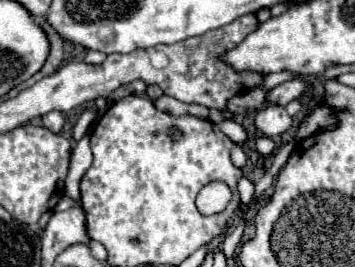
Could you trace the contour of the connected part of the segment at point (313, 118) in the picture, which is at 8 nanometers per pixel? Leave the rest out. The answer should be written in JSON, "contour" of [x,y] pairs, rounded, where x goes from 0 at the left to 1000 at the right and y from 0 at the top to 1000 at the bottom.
{"contour":[[[887,401],[887,416],[876,431],[859,438],[859,453],[848,461],[842,491],[837,491],[837,528],[854,513],[870,513],[876,498],[899,491],[899,483],[932,483],[932,468],[944,468],[944,453],[932,453],[932,401]]]}

